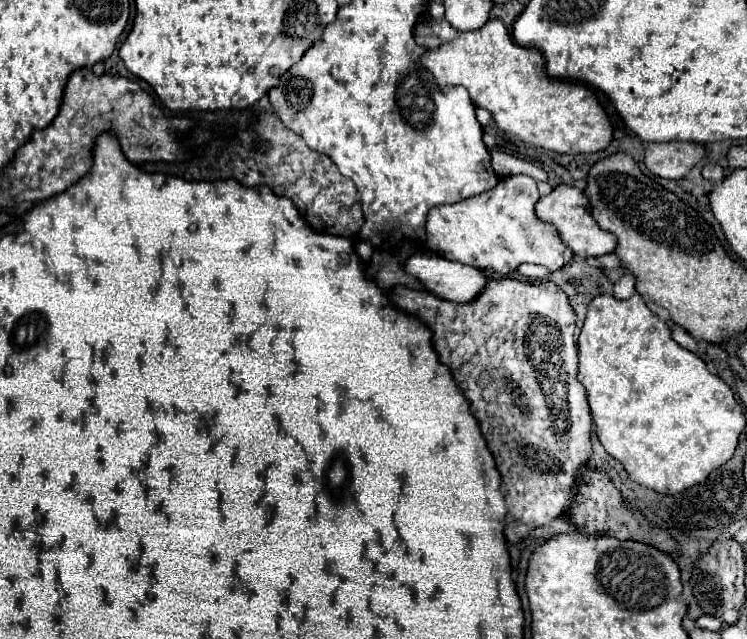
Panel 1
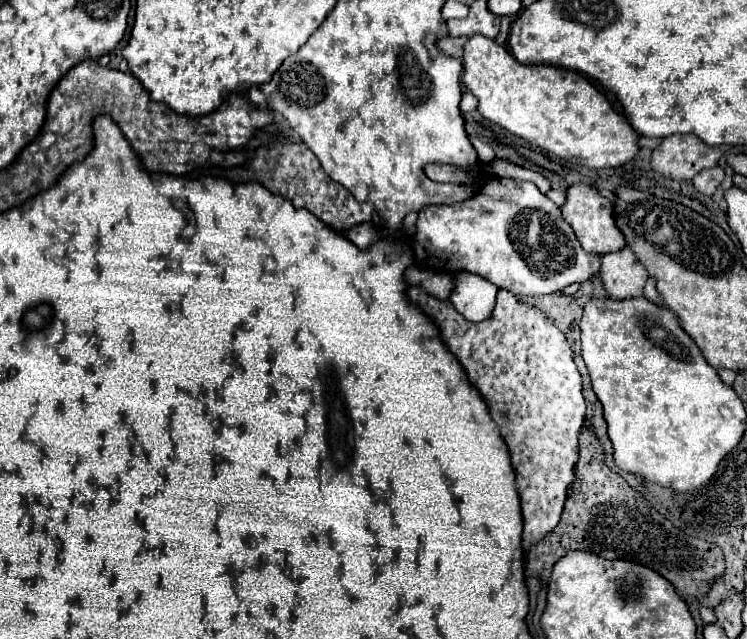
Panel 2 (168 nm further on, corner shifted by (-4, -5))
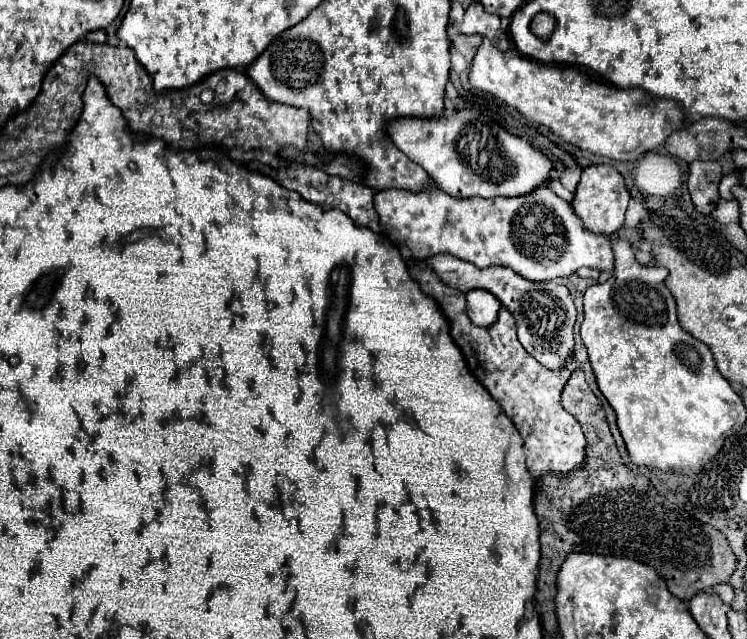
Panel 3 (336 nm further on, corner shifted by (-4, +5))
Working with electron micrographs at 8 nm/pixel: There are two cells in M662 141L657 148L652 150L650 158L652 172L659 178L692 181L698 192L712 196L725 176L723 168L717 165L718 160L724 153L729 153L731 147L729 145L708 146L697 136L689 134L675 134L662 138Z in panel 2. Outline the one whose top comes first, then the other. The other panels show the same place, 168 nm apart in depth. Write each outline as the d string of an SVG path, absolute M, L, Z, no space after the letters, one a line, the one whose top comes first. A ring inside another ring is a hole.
M675 134L662 141L652 150L652 172L659 178L677 181L693 181L701 171L717 166L718 160L731 148L729 145L708 146L689 134Z
M717 165L697 174L697 177L693 178L692 184L694 184L698 192L707 196L712 196L724 180L724 176L723 168Z

